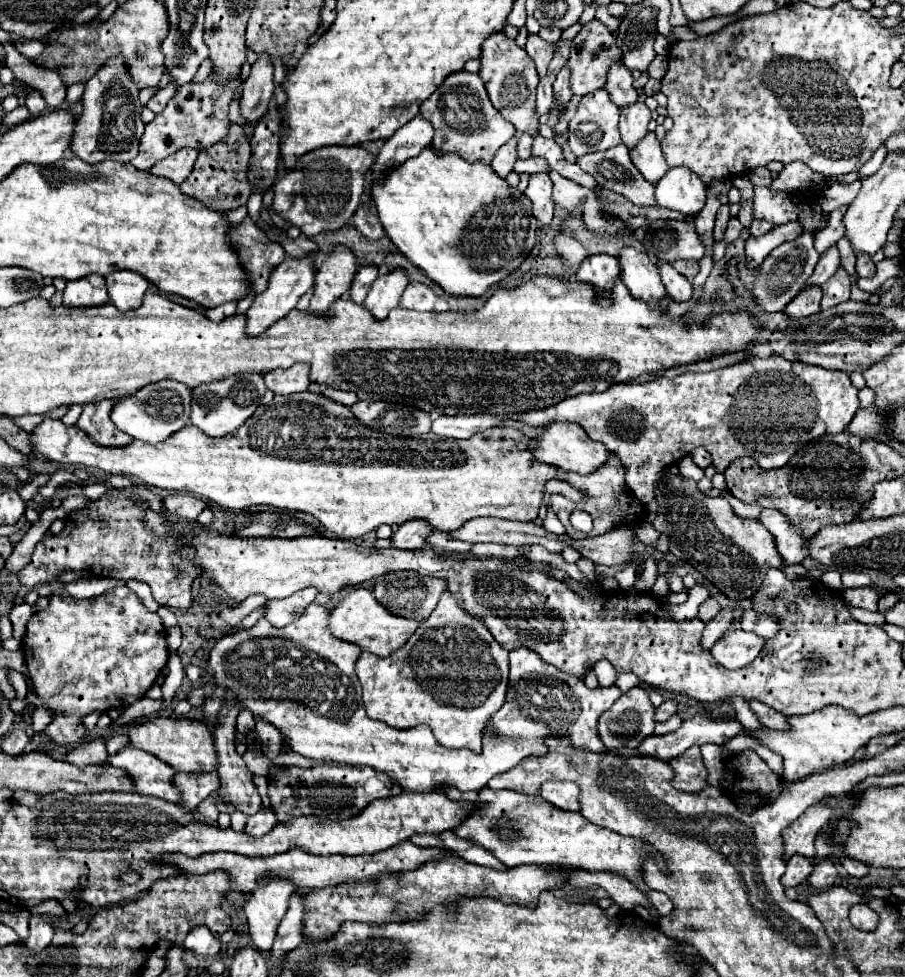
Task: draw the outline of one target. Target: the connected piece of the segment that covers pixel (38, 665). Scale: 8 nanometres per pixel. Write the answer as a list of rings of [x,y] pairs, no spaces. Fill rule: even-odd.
[[[126,586],[122,592],[106,592],[98,598],[72,598],[64,588],[50,596],[48,608],[34,612],[24,636],[24,656],[36,694],[54,710],[54,722],[44,730],[52,742],[70,746],[86,742],[82,716],[94,710],[124,708],[146,694],[168,662],[166,630],[156,612],[148,612],[142,600]]]

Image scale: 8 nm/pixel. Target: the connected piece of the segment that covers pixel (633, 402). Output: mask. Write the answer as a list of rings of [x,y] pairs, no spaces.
[[[770,356],[766,360],[752,358],[748,362],[732,364],[712,372],[684,372],[678,376],[656,376],[648,382],[636,384],[616,384],[604,392],[578,394],[566,398],[554,406],[542,410],[526,410],[520,414],[456,414],[456,416],[438,416],[432,422],[432,432],[446,438],[472,438],[478,432],[484,432],[494,426],[502,426],[504,420],[520,420],[528,426],[548,426],[554,422],[572,422],[580,424],[590,440],[602,442],[614,452],[622,466],[626,468],[626,482],[634,496],[648,504],[654,498],[658,474],[688,456],[696,446],[706,448],[712,454],[712,462],[718,472],[724,472],[732,460],[738,456],[754,456],[762,468],[780,468],[784,466],[796,450],[808,444],[812,438],[818,438],[826,432],[844,432],[848,422],[852,422],[858,410],[858,390],[850,384],[846,372],[826,370],[818,366],[808,366],[800,362],[784,362],[784,358]]]

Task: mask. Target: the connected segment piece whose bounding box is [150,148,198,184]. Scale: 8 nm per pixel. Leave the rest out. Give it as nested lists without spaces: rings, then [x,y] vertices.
[[[184,148],[184,150],[178,150],[174,152],[172,156],[168,156],[166,160],[158,162],[156,166],[152,166],[152,174],[156,176],[162,176],[162,178],[168,178],[176,184],[184,182],[184,178],[188,178],[188,174],[192,172],[192,166],[196,162],[196,154],[198,150],[192,150],[192,148]]]

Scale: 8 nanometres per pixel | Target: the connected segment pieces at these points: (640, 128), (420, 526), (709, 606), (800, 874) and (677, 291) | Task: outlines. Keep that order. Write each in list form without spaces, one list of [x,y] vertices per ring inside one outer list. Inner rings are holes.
[[[644,102],[628,106],[628,110],[620,112],[622,144],[626,144],[628,150],[634,150],[638,142],[648,134],[648,122],[650,122],[650,110]]]
[[[406,522],[390,536],[390,546],[398,550],[418,550],[426,546],[426,538],[432,530],[424,522]]]
[[[710,596],[706,602],[702,602],[698,616],[700,616],[704,622],[708,622],[708,620],[712,620],[718,612],[720,612],[720,604],[718,604],[718,600],[716,600],[716,598],[712,598],[712,596]]]
[[[796,854],[796,858],[788,860],[788,864],[786,864],[786,874],[782,876],[782,884],[784,886],[798,886],[810,876],[810,872],[812,872],[812,862],[808,858]]]
[[[666,262],[660,264],[660,276],[666,286],[668,296],[674,302],[688,302],[692,298],[692,284],[682,274],[678,274],[670,264]]]

